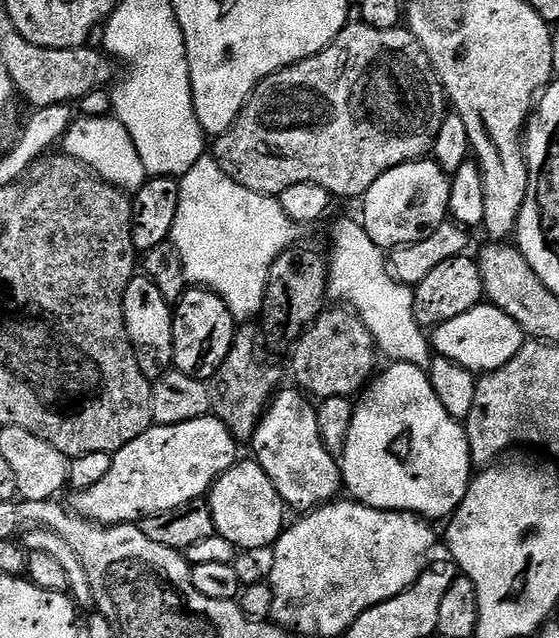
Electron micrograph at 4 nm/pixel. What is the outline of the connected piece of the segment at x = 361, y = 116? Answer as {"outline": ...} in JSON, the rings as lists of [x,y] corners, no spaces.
{"outline":[[[360,20],[350,21],[341,31],[339,36],[327,48],[323,48],[315,56],[307,60],[297,62],[293,66],[284,66],[282,70],[276,70],[271,76],[267,76],[254,88],[252,96],[245,102],[245,106],[239,112],[239,116],[233,121],[233,126],[225,134],[216,135],[211,146],[211,154],[216,158],[219,168],[223,170],[233,181],[237,181],[243,188],[251,192],[265,195],[279,196],[291,184],[307,184],[314,182],[329,190],[330,195],[341,198],[360,199],[387,172],[396,166],[402,166],[408,162],[422,161],[432,151],[435,144],[435,136],[439,136],[439,128],[443,128],[443,120],[447,113],[447,99],[445,89],[419,40],[408,28],[396,30],[380,30],[371,28]]]}

